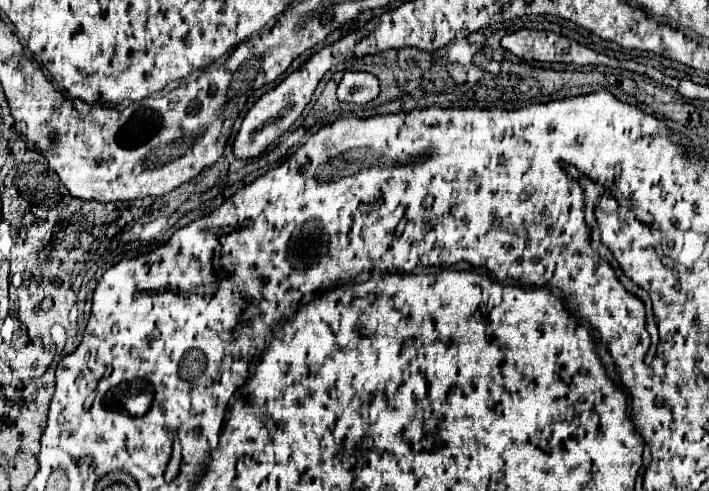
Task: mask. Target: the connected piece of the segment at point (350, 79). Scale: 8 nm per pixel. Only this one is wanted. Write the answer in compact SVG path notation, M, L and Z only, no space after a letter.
M346 72L338 84L338 100L346 104L368 104L378 94L380 82L368 72Z

